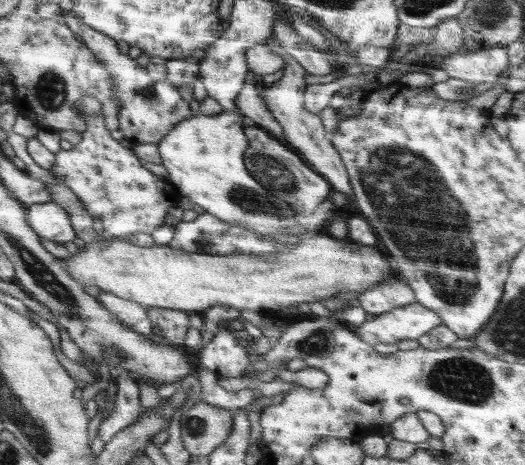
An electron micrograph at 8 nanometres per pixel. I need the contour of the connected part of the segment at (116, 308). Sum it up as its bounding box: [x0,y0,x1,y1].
[96,292,156,335]

